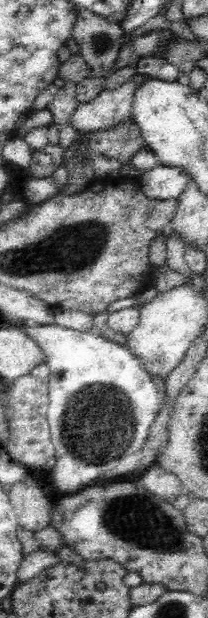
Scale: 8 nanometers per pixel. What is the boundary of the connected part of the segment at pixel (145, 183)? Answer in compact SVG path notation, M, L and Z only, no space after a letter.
M157 165L140 176L141 190L153 200L178 199L189 182L188 176L180 168Z

